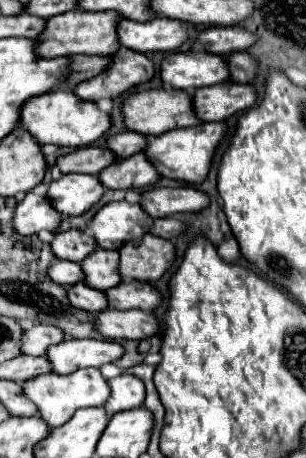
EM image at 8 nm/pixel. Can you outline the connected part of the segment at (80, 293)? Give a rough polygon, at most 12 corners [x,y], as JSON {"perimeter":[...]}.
{"perimeter":[[85,283],[65,287],[69,303],[89,313],[107,307],[103,291],[89,289]]}

